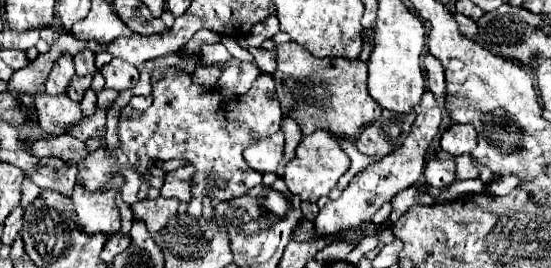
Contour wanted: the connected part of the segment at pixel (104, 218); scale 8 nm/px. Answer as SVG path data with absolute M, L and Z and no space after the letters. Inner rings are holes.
M122 176L112 178L114 188L106 192L88 192L82 186L82 182L76 182L70 198L74 202L78 222L86 230L86 234L94 234L94 232L112 234L120 228L120 210L114 198L120 192L122 182L124 182Z

